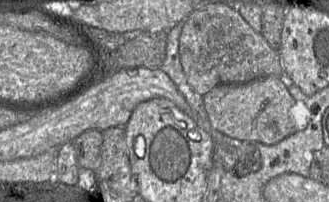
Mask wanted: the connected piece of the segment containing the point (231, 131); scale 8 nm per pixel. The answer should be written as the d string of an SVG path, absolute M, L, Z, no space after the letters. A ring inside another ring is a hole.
M265 76L243 84L219 84L203 96L212 128L245 142L273 145L293 134L293 97L279 76Z

